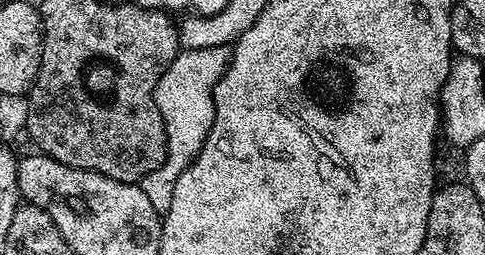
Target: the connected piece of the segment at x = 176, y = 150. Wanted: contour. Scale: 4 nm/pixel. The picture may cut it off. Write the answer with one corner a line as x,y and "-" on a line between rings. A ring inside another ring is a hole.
228,46
207,49
178,50
171,65
159,77
153,94
155,105
165,126
165,160
151,173
147,173
140,187
147,193
151,205
164,213
171,209
171,193
175,193
175,181
179,173
195,161
213,124
213,86
223,77
229,64
231,51

